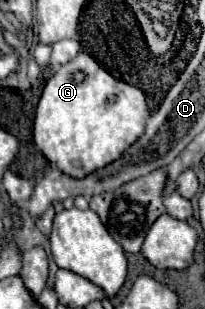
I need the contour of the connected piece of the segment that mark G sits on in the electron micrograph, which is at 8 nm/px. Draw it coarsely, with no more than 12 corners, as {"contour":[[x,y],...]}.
{"contour":[[86,51],[46,81],[34,143],[66,175],[118,159],[144,93]]}

